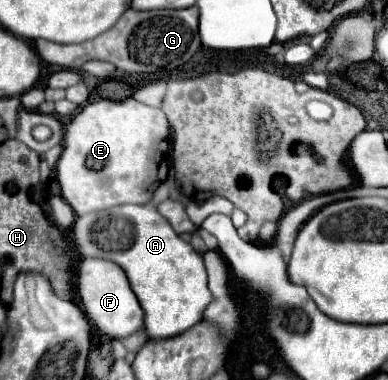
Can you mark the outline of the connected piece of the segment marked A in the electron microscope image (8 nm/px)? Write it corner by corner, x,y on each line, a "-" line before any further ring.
155,202
147,204
121,204
101,212
89,212
77,216
73,224
73,244
83,258
103,258
119,264
135,292
141,308
145,310
145,332
147,338
171,338
171,334
179,334
179,330
187,330
187,326
203,320
203,310
211,302
213,294
207,286
207,272
203,264
203,256
193,250
189,242
185,242
171,224
157,212

